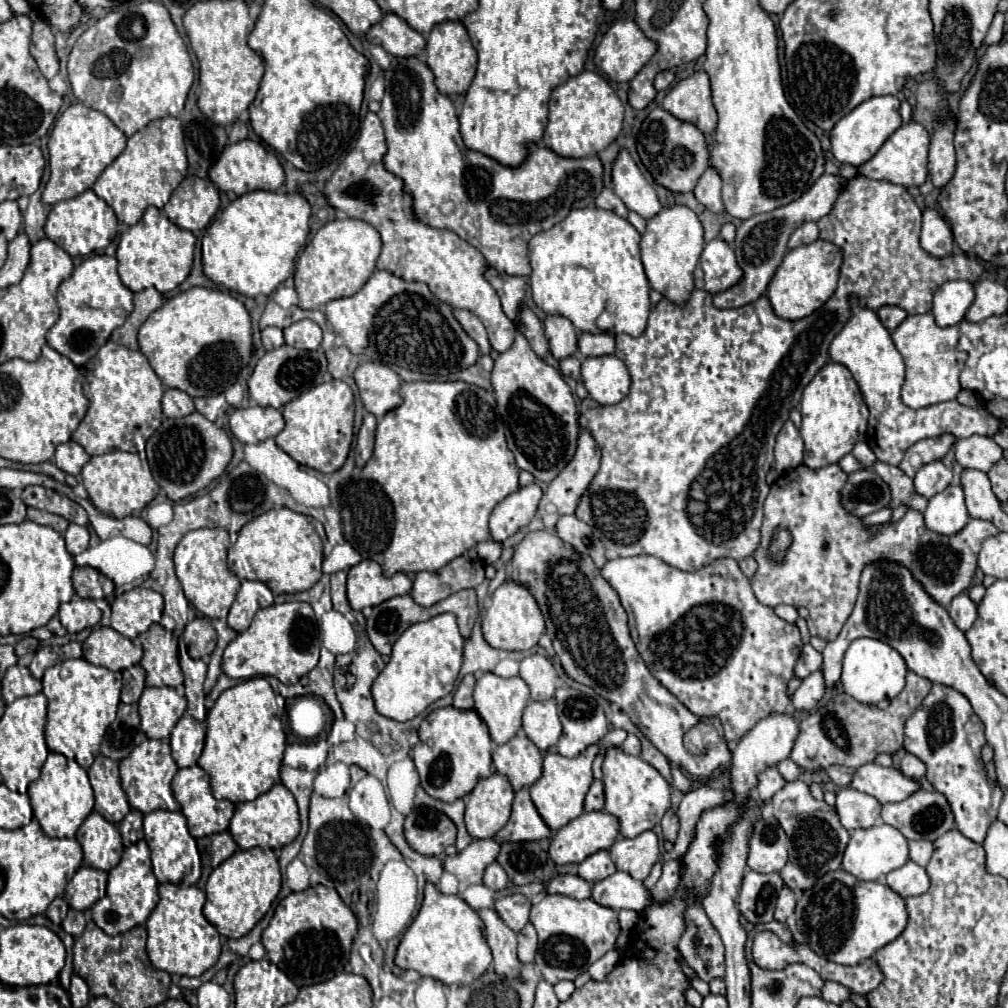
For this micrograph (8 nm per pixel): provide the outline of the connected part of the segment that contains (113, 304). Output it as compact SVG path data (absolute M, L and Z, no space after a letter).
M94 254L84 258L80 266L74 268L72 276L66 278L56 294L60 306L58 322L48 330L46 340L56 352L66 356L74 366L88 362L102 344L108 342L114 328L122 326L132 312L132 292L120 282L116 272L116 258L106 254Z

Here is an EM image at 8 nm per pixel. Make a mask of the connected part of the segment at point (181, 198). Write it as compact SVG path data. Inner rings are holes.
M188 176L170 196L168 204L164 206L164 214L178 228L196 234L210 224L218 208L220 208L220 198L216 186L210 180Z

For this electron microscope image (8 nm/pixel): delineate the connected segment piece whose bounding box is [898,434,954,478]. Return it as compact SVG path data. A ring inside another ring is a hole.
M944 434L944 436L936 436L936 438L926 438L916 442L914 446L910 446L902 458L902 462L898 464L898 468L914 478L914 474L928 462L940 460L946 456L946 452L950 450L950 446L954 444L954 436Z

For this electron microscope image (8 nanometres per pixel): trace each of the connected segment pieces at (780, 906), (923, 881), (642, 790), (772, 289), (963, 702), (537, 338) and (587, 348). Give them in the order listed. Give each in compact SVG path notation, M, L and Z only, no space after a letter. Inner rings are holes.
M788 886L782 888L780 896L778 896L778 904L776 904L776 912L774 912L774 920L778 922L786 922L788 916L794 912L794 904L796 904L796 892Z
M908 860L904 866L892 870L886 876L886 884L896 894L900 894L902 898L910 898L910 896L924 894L928 890L928 886L930 886L930 878L928 878L928 874L926 874L926 870L922 866Z
M610 746L604 756L602 772L606 792L604 810L620 820L620 834L624 838L634 838L660 824L662 816L670 808L670 784L654 766L650 766L646 760L638 756L626 754L620 746Z
M818 238L812 244L804 244L788 250L766 292L774 312L780 318L792 320L792 322L810 316L834 294L840 266L842 266L842 250L828 240Z
M934 684L924 698L922 708L918 708L906 722L906 752L918 756L926 764L926 780L948 798L958 830L978 844L984 842L986 828L996 820L998 804L1002 802L1002 790L986 778L980 758L984 744L982 720L974 714L968 698L950 686Z
M526 308L526 312L522 312L522 334L530 342L532 350L544 360L546 354L548 354L548 350L550 350L548 348L548 340L546 340L544 332L542 332L540 320L536 318L536 314L530 308Z
M580 334L578 336L578 352L582 356L604 356L614 354L614 336L612 334Z

